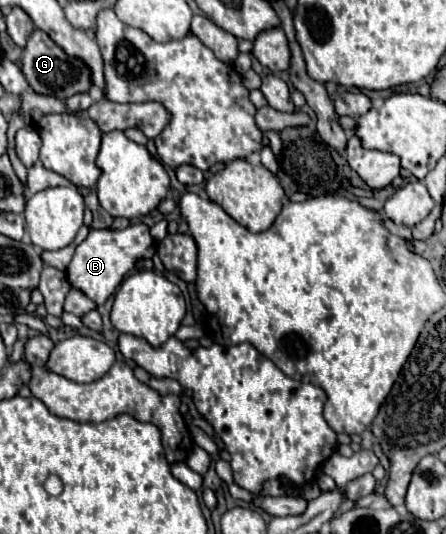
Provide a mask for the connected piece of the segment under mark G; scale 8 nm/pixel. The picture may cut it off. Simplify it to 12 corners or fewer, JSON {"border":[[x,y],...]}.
{"border":[[35,29],[21,59],[29,87],[69,99],[89,93],[91,69]]}

